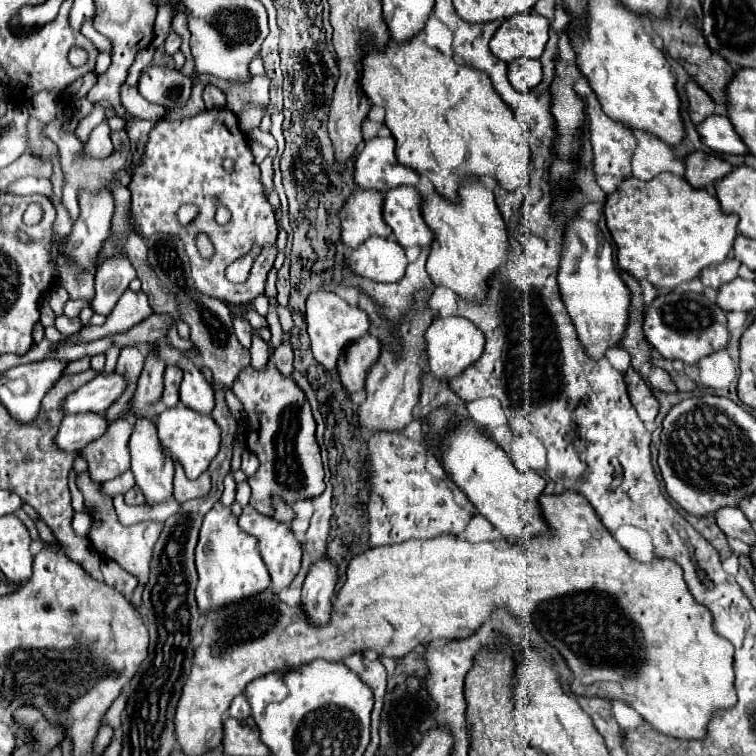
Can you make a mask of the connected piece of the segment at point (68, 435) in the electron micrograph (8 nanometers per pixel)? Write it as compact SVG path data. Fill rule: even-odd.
M85 412L77 416L65 416L55 436L55 444L65 452L81 452L89 442L99 438L105 428L107 420L101 414Z

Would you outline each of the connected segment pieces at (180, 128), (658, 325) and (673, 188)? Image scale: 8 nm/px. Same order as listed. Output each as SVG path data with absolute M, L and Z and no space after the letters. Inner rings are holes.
M227 108L205 110L197 116L183 120L165 120L161 118L145 150L145 160L133 172L131 184L131 208L135 220L145 236L153 234L175 234L183 240L185 252L191 262L191 276L197 282L197 290L225 300L225 302L251 302L263 294L269 268L277 256L277 224L271 204L261 196L263 184L259 166L253 162L253 156L247 146L245 134L241 134L239 118ZM225 158L233 160L233 172L225 170L221 164ZM185 204L199 206L199 218L189 226L181 226L177 220L177 210ZM217 206L225 206L231 212L231 220L225 226L215 222ZM207 234L215 246L213 256L203 258L197 248L197 236ZM253 246L259 246L261 252L255 256L255 264L249 272L249 278L241 284L227 280L225 270L235 260L247 256Z
M673 290L659 294L645 310L643 320L645 340L667 360L681 360L685 364L697 364L699 358L709 356L727 346L729 332L725 312L717 304L709 302L703 294Z
M663 172L647 182L633 176L625 178L615 192L607 194L605 218L613 242L617 244L617 264L631 272L637 280L649 280L655 288L675 288L697 278L705 266L723 262L737 236L737 216L725 216L717 198L709 190L695 190L685 178L669 172Z

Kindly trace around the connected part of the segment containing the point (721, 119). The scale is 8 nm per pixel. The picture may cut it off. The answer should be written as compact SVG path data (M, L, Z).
M711 116L709 120L701 122L697 126L697 132L701 134L701 140L705 146L709 146L713 152L719 154L749 154L745 142L735 132L731 120L727 116Z

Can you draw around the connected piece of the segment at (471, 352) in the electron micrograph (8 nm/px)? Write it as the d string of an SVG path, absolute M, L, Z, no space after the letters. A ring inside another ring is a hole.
M449 316L449 318L435 318L433 324L427 330L427 356L429 356L429 372L445 382L451 382L453 378L461 376L465 368L475 364L479 356L483 354L483 344L485 336L483 332L469 320L459 318L459 316Z

